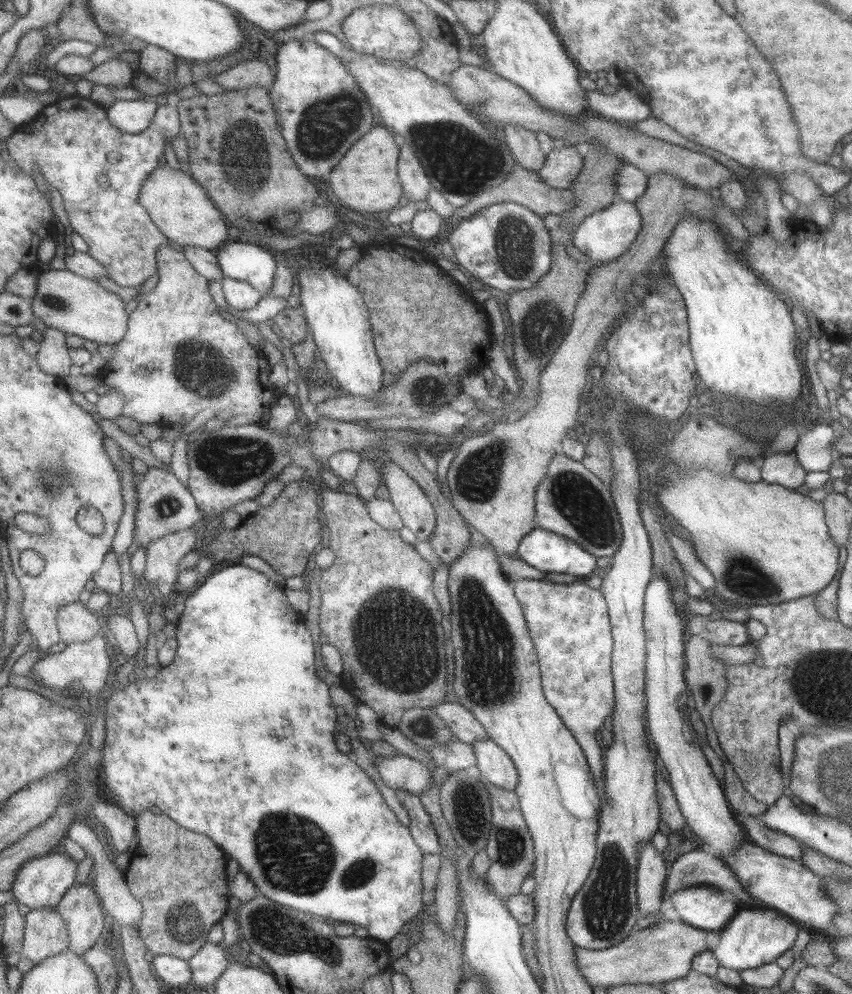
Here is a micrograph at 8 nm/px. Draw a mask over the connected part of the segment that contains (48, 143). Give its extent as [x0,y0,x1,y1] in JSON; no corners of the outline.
[7,95,183,288]

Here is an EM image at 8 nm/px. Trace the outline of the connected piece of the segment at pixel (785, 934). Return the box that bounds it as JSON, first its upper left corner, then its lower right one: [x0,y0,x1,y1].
[712,907,801,972]

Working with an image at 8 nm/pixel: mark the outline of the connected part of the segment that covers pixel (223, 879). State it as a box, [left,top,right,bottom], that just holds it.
[125,812,231,961]

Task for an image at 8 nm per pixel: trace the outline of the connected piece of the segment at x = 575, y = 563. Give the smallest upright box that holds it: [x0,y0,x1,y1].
[516,526,595,579]

